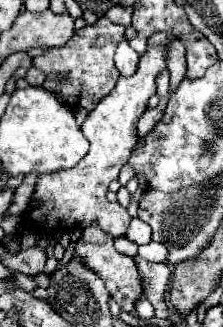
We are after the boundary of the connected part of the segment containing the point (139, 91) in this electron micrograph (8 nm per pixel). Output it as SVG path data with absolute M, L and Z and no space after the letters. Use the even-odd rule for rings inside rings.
M154 45L148 47L146 53L140 57L138 69L130 77L120 77L116 87L88 113L86 121L82 123L82 133L90 141L90 151L86 157L62 171L46 173L38 177L34 197L26 211L26 223L34 229L84 229L92 221L98 221L104 231L114 237L124 237L128 229L128 213L122 211L118 203L110 203L106 199L108 185L118 179L122 165L130 159L136 137L136 123L148 107L148 99L156 93L156 77L166 71L166 55L168 45Z

